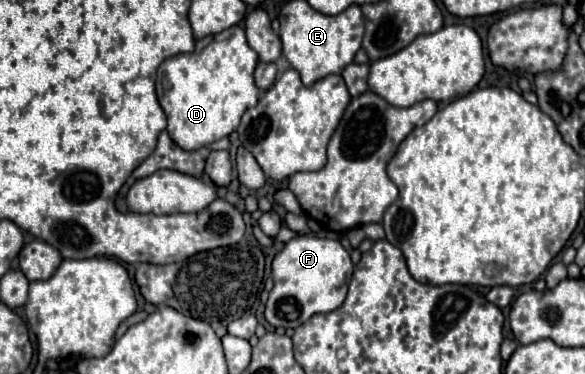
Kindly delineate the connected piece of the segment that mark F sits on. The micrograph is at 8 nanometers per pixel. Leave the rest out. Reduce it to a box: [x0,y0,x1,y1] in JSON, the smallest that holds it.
[264,236,354,328]

